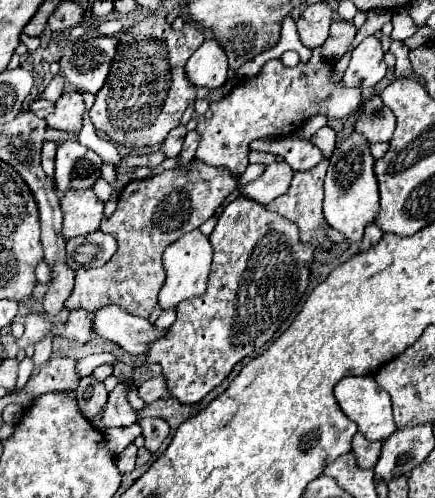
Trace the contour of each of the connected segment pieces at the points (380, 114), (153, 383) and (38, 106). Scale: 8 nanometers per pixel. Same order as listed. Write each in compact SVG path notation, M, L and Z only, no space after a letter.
M373 96L363 114L359 116L355 130L365 134L369 142L389 142L395 130L395 116L393 112L381 102L381 96Z
M163 374L161 376L155 376L155 378L149 378L145 380L141 386L139 386L139 396L145 404L151 404L159 398L167 398L169 392L167 392L167 382L163 380Z
M35 100L35 102L31 102L29 104L29 108L31 108L31 112L35 114L35 116L39 116L39 118L47 118L49 116L49 112L53 110L53 102L49 102L49 100Z

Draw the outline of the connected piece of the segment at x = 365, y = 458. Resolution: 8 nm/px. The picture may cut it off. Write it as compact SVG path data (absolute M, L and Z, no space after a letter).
M359 432L353 436L351 452L355 452L355 458L357 458L359 468L373 468L377 464L379 452L381 452L381 444L383 442L369 442Z

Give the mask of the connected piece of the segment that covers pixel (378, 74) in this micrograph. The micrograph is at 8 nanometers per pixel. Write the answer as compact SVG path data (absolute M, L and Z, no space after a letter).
M369 36L351 52L351 62L341 78L341 84L373 88L379 80L383 80L385 72L387 66L383 62L381 42L375 36Z

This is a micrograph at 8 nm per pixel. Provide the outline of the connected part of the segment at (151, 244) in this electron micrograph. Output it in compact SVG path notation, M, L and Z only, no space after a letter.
M199 160L193 162L187 174L183 170L165 170L153 178L129 182L119 194L117 210L101 220L101 230L117 240L117 252L101 268L77 270L75 288L65 306L69 310L99 310L107 304L117 304L135 316L149 318L165 282L165 270L161 266L163 250L185 232L199 228L235 188L237 178L227 168L207 166Z

